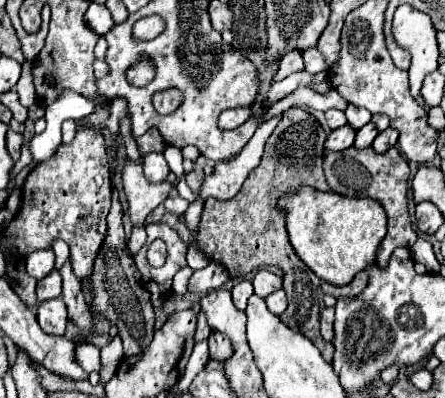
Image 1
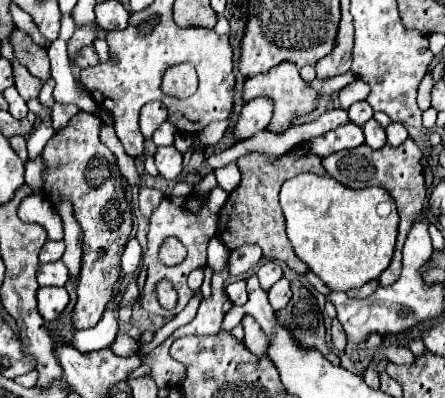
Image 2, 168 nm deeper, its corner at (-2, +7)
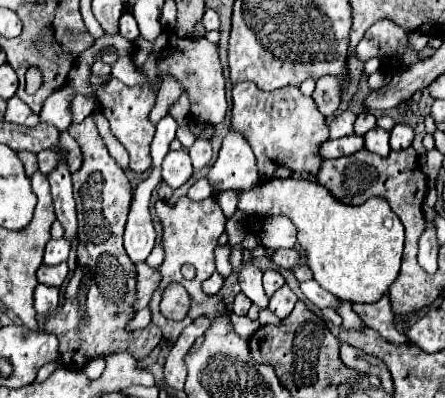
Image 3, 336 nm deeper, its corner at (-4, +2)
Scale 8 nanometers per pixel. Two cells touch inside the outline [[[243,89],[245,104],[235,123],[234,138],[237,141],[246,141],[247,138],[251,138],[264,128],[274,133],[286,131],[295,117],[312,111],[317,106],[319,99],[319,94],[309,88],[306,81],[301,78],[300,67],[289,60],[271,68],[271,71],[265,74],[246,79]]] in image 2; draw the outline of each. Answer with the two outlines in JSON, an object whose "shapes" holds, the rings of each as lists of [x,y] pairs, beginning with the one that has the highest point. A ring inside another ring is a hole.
{"shapes":[[[[289,60],[271,68],[271,71],[265,74],[246,79],[243,89],[243,101],[245,103],[257,97],[273,99],[273,116],[267,128],[274,133],[286,131],[295,117],[312,111],[317,106],[319,99],[319,94],[309,88],[306,81],[301,78],[300,67],[289,62]]],[[[257,97],[244,104],[237,123],[235,123],[235,136],[237,141],[247,140],[254,134],[266,129],[273,116],[273,99]]]]}

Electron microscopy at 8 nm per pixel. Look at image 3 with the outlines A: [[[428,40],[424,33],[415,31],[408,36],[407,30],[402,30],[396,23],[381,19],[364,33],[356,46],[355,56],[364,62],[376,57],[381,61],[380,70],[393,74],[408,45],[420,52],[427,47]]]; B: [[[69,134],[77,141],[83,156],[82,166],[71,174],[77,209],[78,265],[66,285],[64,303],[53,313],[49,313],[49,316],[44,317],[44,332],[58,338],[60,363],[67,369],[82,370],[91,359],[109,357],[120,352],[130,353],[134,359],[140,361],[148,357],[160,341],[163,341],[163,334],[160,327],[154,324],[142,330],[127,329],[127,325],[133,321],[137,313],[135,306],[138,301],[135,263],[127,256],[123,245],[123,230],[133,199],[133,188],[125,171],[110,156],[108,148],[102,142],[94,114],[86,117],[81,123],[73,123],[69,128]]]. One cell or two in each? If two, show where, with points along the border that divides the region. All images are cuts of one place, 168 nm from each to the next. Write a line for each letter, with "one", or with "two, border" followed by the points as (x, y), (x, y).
A: one
B: one

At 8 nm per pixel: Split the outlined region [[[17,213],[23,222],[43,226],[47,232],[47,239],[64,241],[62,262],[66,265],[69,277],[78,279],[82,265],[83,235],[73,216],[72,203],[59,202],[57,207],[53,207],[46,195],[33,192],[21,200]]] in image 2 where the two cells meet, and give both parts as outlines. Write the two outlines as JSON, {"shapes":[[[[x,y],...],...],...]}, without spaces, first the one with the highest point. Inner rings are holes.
{"shapes":[[[[33,192],[21,200],[17,208],[18,217],[23,222],[35,223],[43,226],[47,232],[47,239],[63,240],[64,226],[60,215],[46,195]]],[[[59,202],[59,205],[57,205],[55,209],[60,215],[64,226],[63,241],[65,251],[61,259],[64,265],[66,265],[69,277],[78,279],[83,254],[82,229],[73,216],[73,206],[71,202]]]]}

